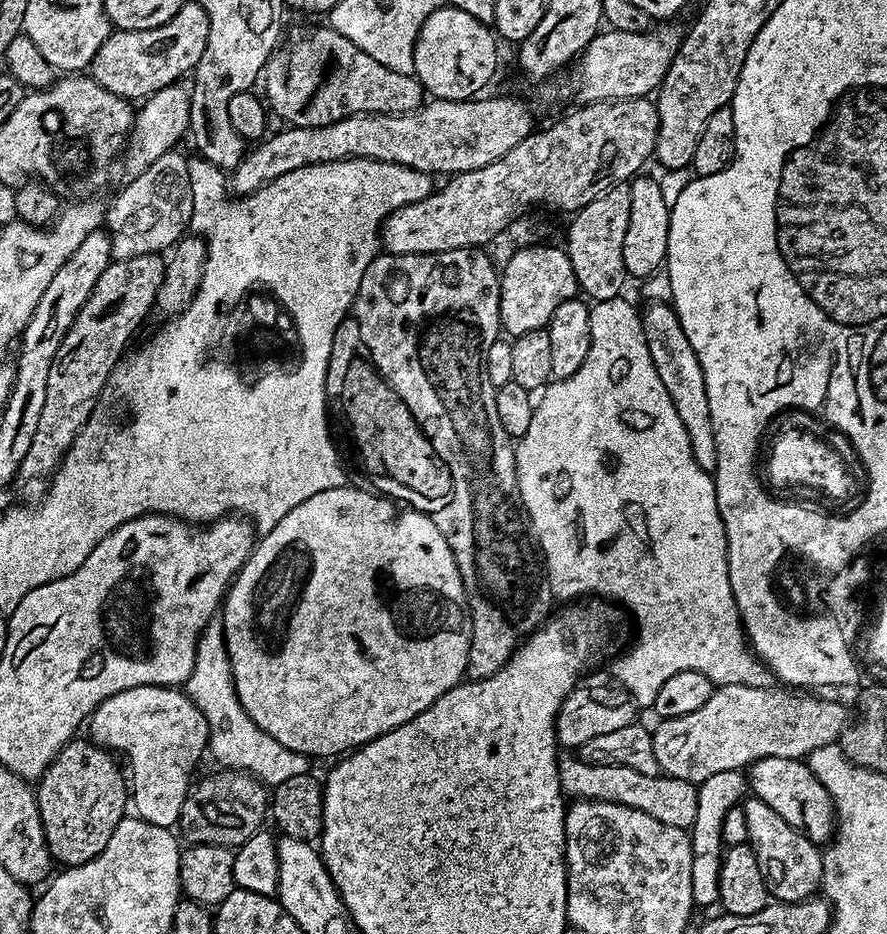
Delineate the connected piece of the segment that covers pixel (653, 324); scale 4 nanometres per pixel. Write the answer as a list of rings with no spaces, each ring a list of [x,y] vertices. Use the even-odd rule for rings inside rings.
[[[653,301],[646,310],[641,311],[641,324],[643,336],[646,338],[647,349],[650,350],[651,361],[658,370],[658,378],[670,400],[674,403],[677,413],[683,412],[680,418],[685,423],[691,423],[696,412],[710,412],[709,399],[706,397],[705,376],[702,374],[701,364],[685,331],[682,330],[681,322],[676,316],[676,311],[669,303]]]

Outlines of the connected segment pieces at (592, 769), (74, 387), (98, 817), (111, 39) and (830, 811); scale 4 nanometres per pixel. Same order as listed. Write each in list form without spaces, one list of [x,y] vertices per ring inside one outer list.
[[[564,754],[560,761],[560,789],[565,797],[576,800],[605,800],[606,803],[620,803],[622,806],[633,807],[640,810],[658,822],[668,826],[678,826],[685,830],[691,829],[698,814],[697,785],[689,780],[674,778],[657,774],[647,776],[638,774],[638,770],[630,770],[630,766],[602,766],[601,764],[588,764],[576,754]]]
[[[152,252],[124,259],[113,259],[106,266],[106,270],[102,270],[98,282],[94,282],[94,290],[90,290],[90,298],[86,298],[82,310],[78,310],[78,314],[72,319],[72,324],[58,346],[58,354],[54,354],[54,362],[50,366],[50,378],[46,378],[46,402],[40,405],[42,412],[34,438],[18,470],[20,480],[47,479],[59,468],[64,455],[92,415],[88,407],[99,398],[100,391],[102,393],[105,391],[112,369],[125,353],[124,346],[128,339],[147,316],[148,311],[153,311],[156,291],[159,290],[160,283],[164,281],[165,263],[165,257],[160,252]]]
[[[73,738],[64,745],[64,749],[52,760],[38,782],[40,817],[46,842],[53,861],[60,866],[85,864],[102,854],[102,850],[106,850],[106,842],[110,842],[110,834],[114,834],[118,822],[125,819],[124,807],[129,807],[130,804],[130,788],[125,773],[124,776],[120,773],[120,768],[112,757],[115,755],[91,739],[80,739]]]
[[[186,2],[170,18],[170,22],[162,26],[129,32],[116,30],[109,34],[92,58],[90,75],[114,95],[123,96],[129,102],[136,102],[151,96],[167,84],[179,81],[182,72],[191,73],[202,58],[207,36],[206,10],[197,2]]]
[[[762,758],[748,765],[746,775],[751,795],[766,802],[766,806],[770,806],[778,818],[810,837],[818,846],[827,845],[833,839],[836,809],[832,806],[826,786],[818,782],[803,759]]]

